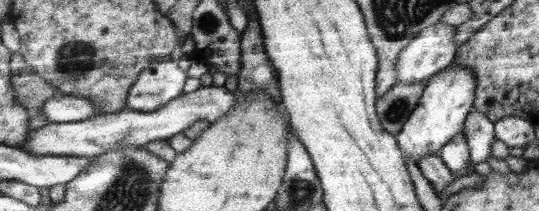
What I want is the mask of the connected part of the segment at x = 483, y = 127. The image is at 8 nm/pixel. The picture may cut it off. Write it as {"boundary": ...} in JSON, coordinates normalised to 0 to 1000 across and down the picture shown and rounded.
{"boundary":[[[879,512],[866,540],[865,583],[857,616],[859,654],[866,673],[870,730],[870,791],[865,791],[853,820],[842,820],[848,844],[857,829],[870,829],[879,815],[879,787],[892,763],[900,763],[911,725],[911,682],[918,664],[917,592],[892,531]]]}

